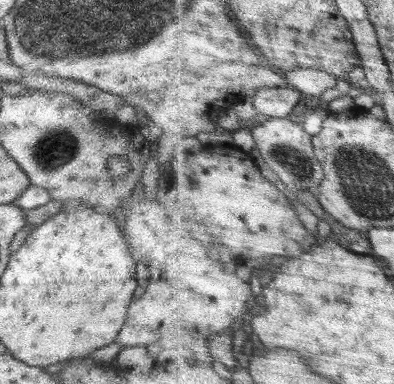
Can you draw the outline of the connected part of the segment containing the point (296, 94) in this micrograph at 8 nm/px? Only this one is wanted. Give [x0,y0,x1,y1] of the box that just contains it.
[251,86,301,118]

